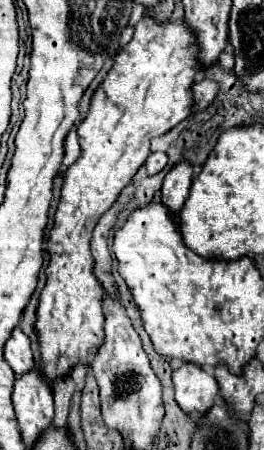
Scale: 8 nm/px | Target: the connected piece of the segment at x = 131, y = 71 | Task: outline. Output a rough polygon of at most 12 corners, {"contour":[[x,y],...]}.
{"contour":[[185,21],[135,25],[79,125],[35,333],[53,385],[103,345],[93,227],[185,121]]}

